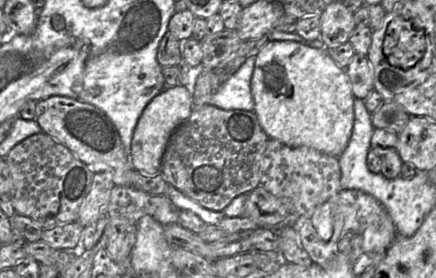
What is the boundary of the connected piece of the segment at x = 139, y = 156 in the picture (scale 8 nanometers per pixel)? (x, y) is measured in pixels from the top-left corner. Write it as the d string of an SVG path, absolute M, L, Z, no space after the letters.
M182 85L166 87L152 99L141 114L134 130L130 155L130 163L134 170L149 176L160 173L162 158L172 133L190 117L193 107L193 96Z

